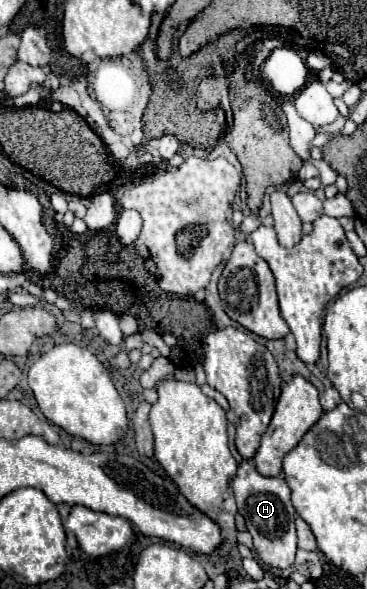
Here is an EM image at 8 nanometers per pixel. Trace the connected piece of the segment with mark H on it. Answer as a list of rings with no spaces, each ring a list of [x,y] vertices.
[[[242,458],[238,472],[232,480],[232,490],[236,494],[238,512],[246,520],[246,528],[254,540],[256,558],[274,570],[290,570],[296,554],[296,528],[294,518],[296,510],[290,502],[290,488],[280,476],[262,476],[250,458]]]

